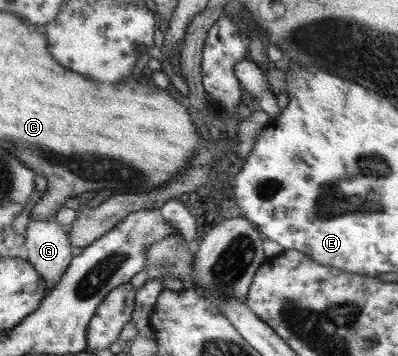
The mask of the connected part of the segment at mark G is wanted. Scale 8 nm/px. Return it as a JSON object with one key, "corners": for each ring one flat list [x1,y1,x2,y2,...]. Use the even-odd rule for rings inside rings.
{"corners":[[54,218,29,219,25,227,25,262,29,262,44,280,48,292,58,283,72,258,67,229,67,226,57,224]]}

